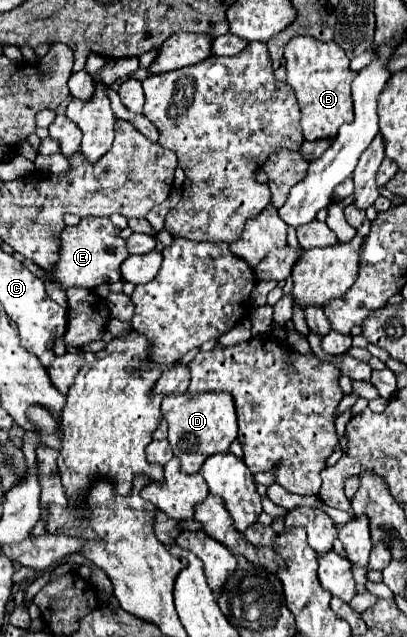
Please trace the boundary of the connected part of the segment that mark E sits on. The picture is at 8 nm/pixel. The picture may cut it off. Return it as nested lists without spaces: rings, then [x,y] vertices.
[[[85,217],[79,225],[65,227],[61,231],[61,247],[59,247],[59,261],[51,273],[45,277],[51,283],[61,285],[63,289],[69,287],[85,287],[95,289],[99,283],[105,281],[119,281],[121,271],[119,265],[129,257],[125,239],[119,237],[121,229],[115,227],[107,217]]]

